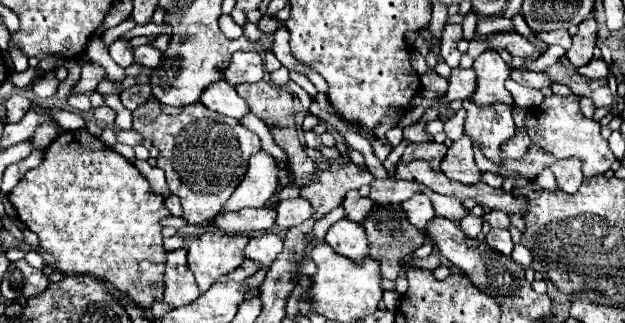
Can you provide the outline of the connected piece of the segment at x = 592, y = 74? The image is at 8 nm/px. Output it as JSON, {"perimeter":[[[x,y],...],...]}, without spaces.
{"perimeter":[[[594,48],[594,58],[592,58],[586,66],[578,68],[578,74],[584,76],[584,78],[588,78],[588,80],[604,78],[604,76],[608,74],[608,68],[606,68],[606,64],[604,64],[604,60],[602,60],[602,52],[600,52],[600,48]]]}

